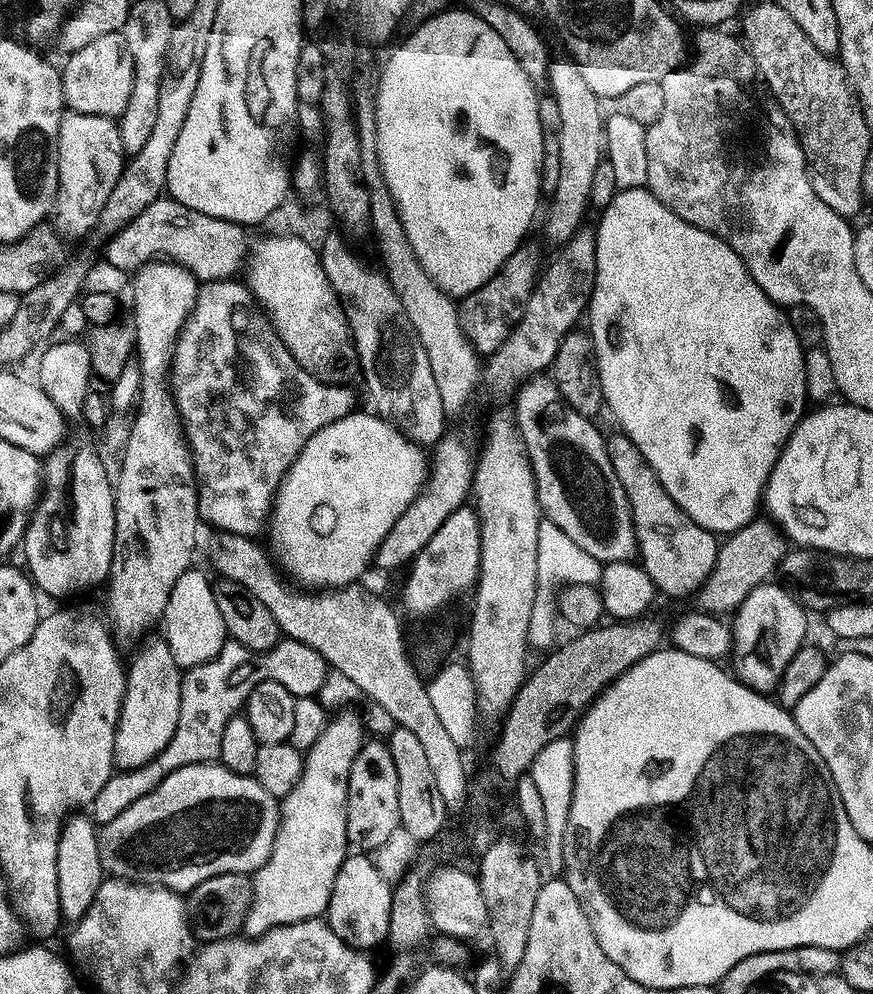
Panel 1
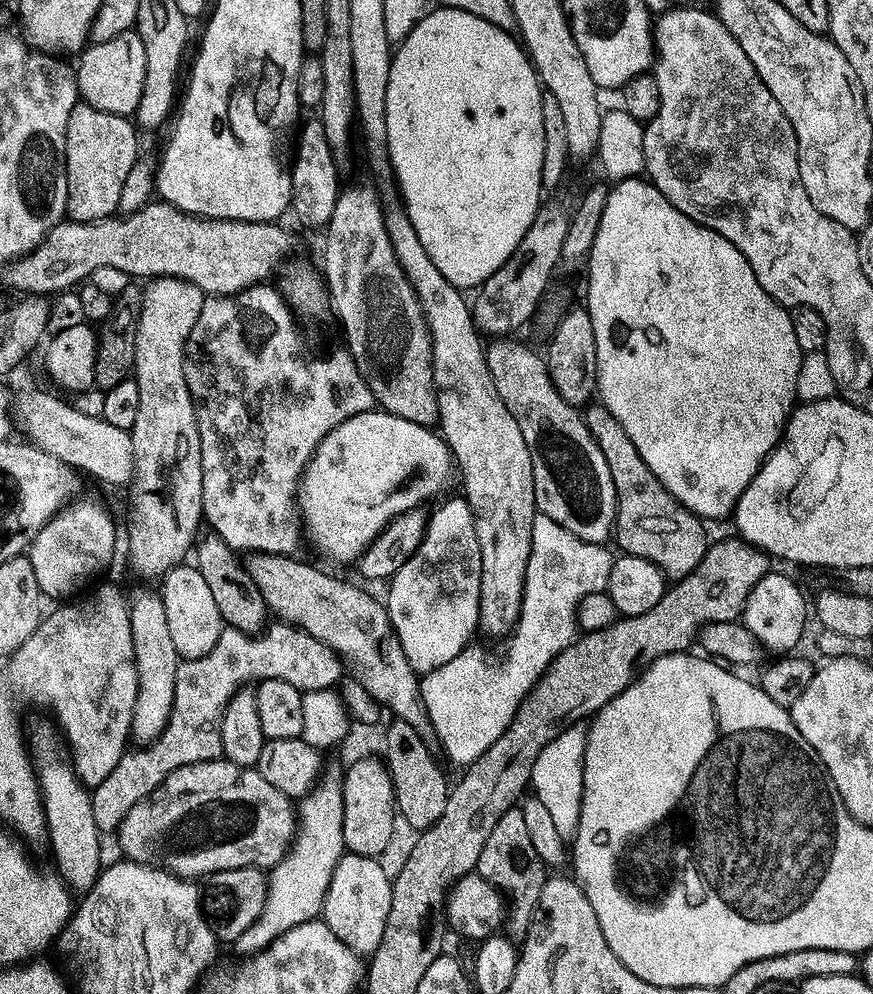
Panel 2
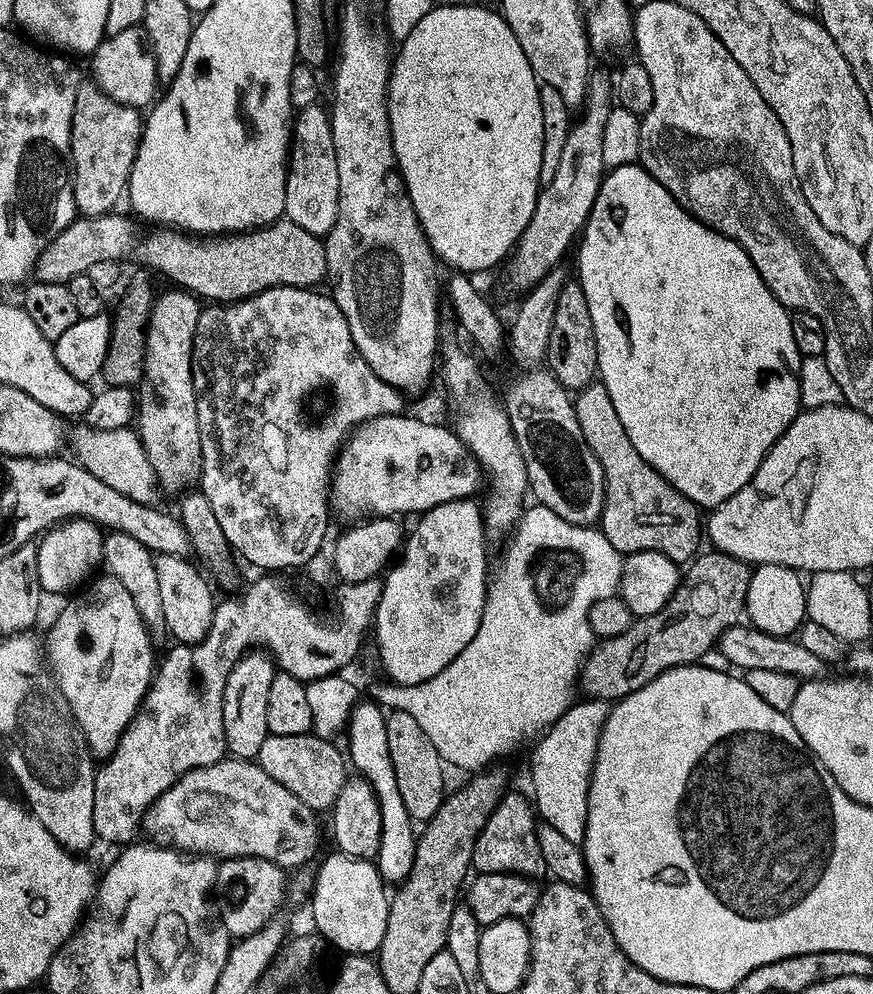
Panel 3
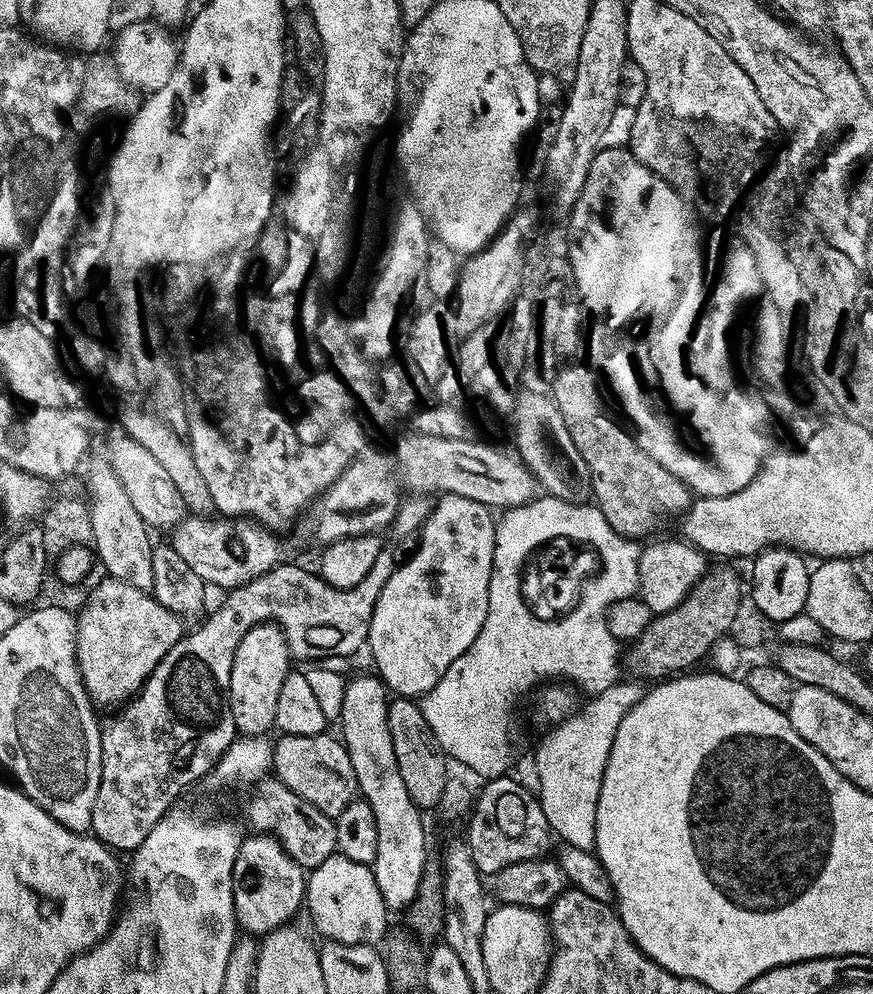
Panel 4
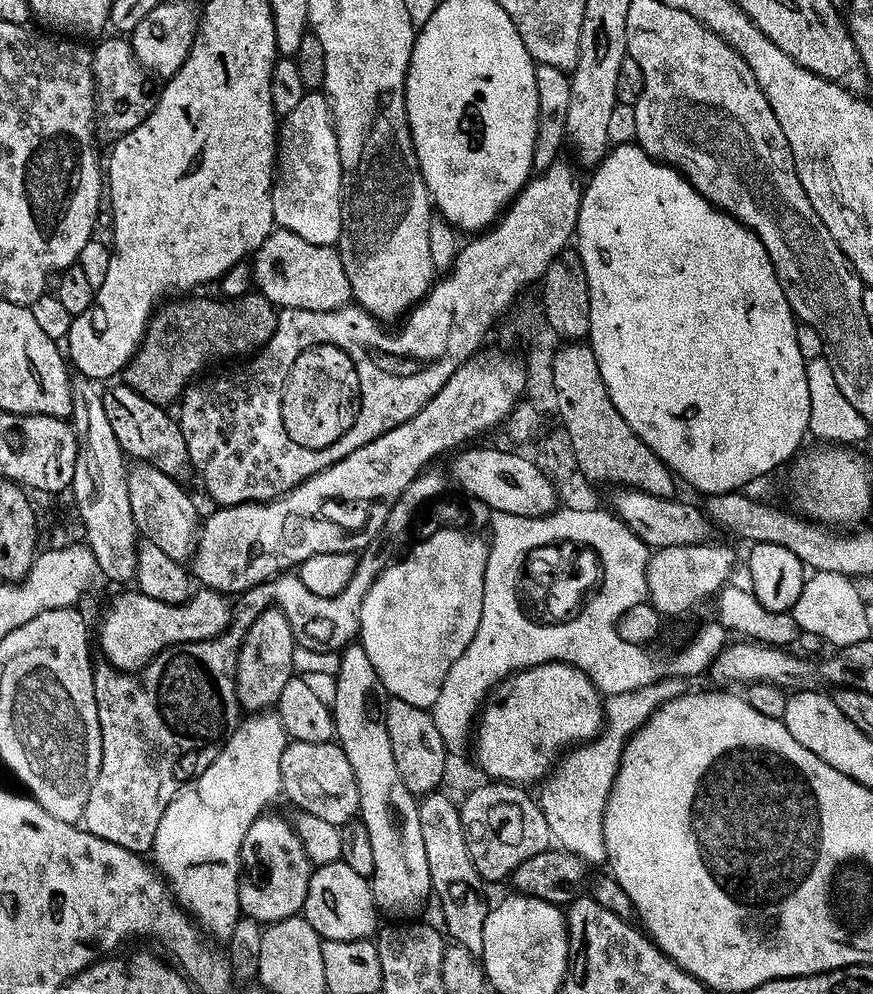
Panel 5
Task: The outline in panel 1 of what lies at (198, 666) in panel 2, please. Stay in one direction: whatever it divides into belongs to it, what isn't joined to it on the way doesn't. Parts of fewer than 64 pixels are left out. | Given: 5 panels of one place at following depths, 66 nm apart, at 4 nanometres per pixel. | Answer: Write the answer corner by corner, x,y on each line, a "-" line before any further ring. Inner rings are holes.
284,638
268,652
256,655
244,645
224,643
220,653
210,662
202,662
183,673
180,681
182,702
174,738
170,738
168,745
141,768
120,770
112,775
106,786
102,786
98,794
94,794
90,805
91,819
100,826
114,822
114,818
118,818
118,814
122,814
126,806
150,794
150,790
158,787
174,770
191,764
219,761
219,747
226,724
243,709
248,695
254,690
254,686
258,686
260,680
278,682
286,686
286,690
290,690
294,697
316,696
322,682
326,682
329,671
322,654
300,641

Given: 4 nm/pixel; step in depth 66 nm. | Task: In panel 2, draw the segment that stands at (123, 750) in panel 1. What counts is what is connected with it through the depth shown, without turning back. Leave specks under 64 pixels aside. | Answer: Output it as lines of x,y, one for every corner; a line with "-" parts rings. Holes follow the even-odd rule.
140,588
130,596
130,630
134,642
134,662
138,674
138,698
134,702
131,739
136,742
157,740
170,718
174,702
174,678
181,662
170,638
170,625
166,623
166,606
159,591

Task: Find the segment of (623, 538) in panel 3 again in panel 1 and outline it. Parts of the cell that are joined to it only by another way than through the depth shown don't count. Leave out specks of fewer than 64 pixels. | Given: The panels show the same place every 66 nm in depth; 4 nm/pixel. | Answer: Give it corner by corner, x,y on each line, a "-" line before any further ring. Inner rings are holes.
613,432
613,436
609,435
606,440
608,457
610,466
614,466
614,475
628,499
639,563
646,570
657,593
691,597
700,591
710,570
714,570
717,533
707,532
698,526
698,522
694,522
694,518
686,515
678,502
666,494
662,482
658,482
658,474
654,474
650,462
642,458
642,450
638,450
638,446
634,446
634,442
630,442
623,432

